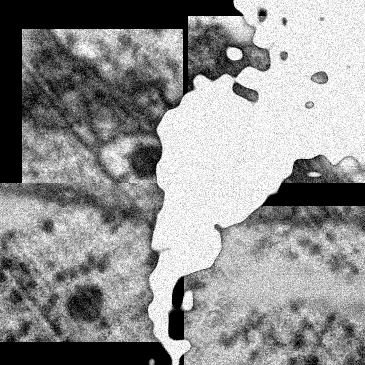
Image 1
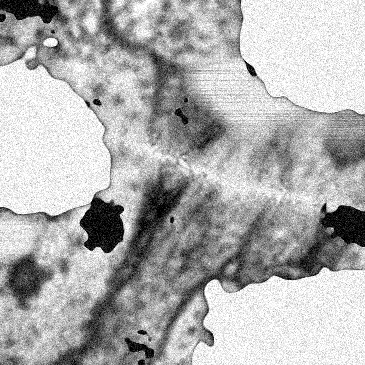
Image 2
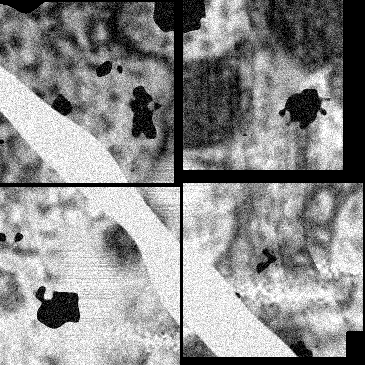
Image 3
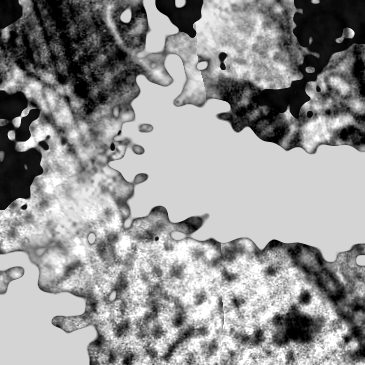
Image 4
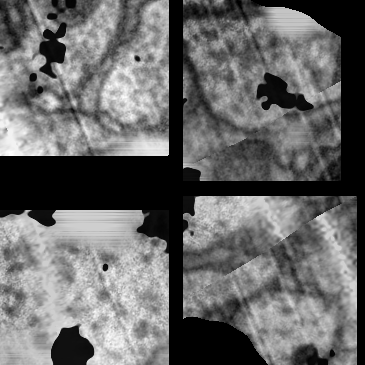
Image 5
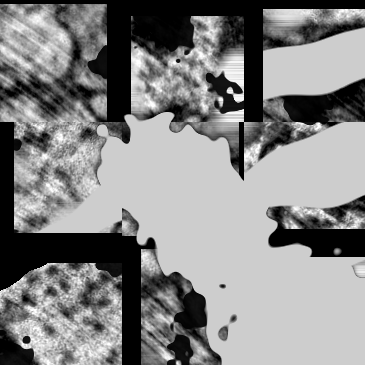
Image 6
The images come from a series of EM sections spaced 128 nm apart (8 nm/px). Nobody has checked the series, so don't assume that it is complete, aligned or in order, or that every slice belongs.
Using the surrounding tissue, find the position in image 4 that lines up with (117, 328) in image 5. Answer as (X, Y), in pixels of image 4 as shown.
(150, 255)

